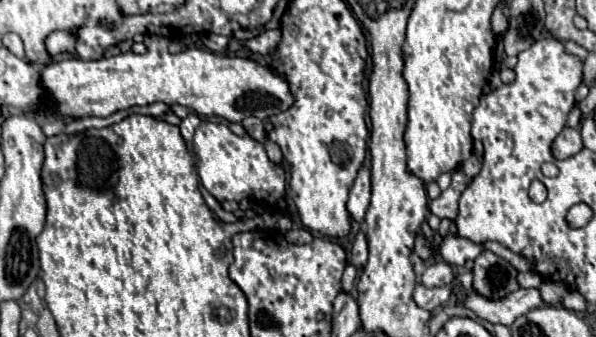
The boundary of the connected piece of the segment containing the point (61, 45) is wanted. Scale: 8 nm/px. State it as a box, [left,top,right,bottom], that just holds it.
[46,31,74,55]

